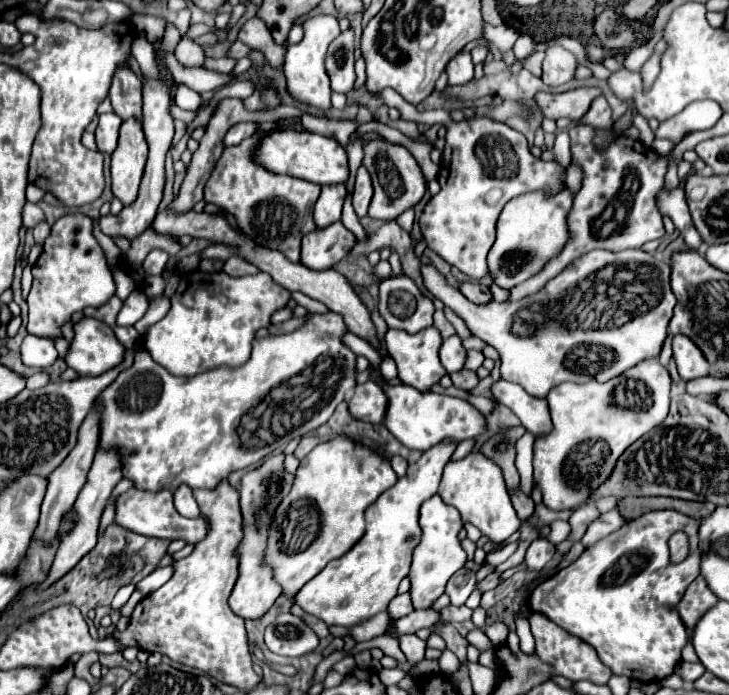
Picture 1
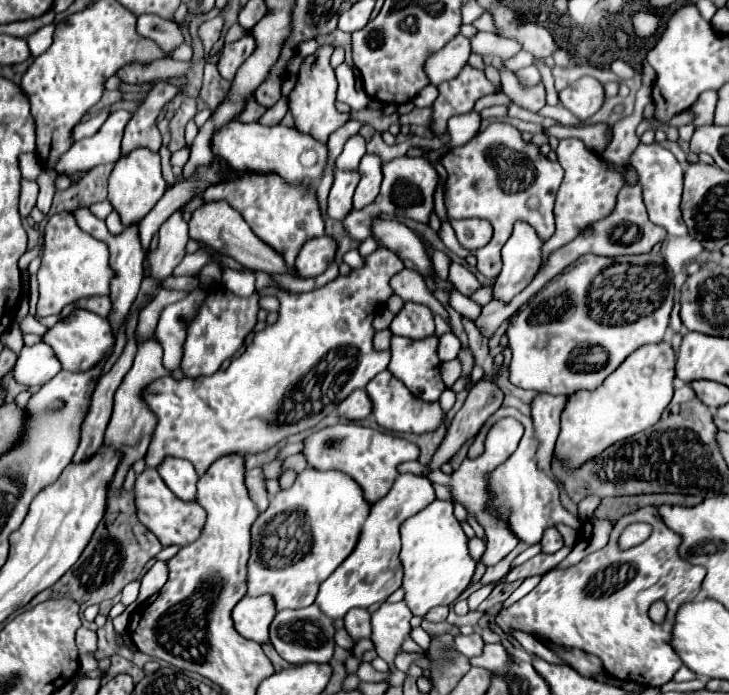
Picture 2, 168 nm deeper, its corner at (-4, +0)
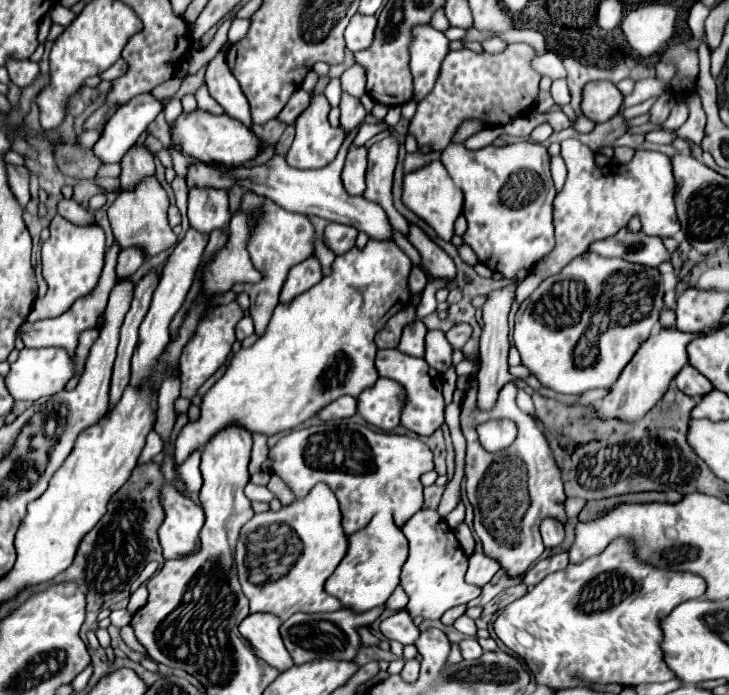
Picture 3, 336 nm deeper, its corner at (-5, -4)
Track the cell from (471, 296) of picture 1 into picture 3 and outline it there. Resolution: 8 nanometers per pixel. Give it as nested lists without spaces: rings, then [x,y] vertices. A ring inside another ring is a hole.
[[[410,226],[408,240],[418,248],[418,252],[422,254],[422,262],[432,276],[450,278],[450,280],[456,278],[454,260],[438,244],[434,244],[418,226]]]

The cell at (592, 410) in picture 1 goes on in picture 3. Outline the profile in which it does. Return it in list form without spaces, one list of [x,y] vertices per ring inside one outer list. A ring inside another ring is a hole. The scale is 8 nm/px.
[[[662,328],[662,330],[652,332],[652,336],[632,356],[630,364],[626,364],[626,368],[622,370],[622,376],[608,390],[608,394],[600,402],[594,404],[594,408],[596,408],[594,414],[598,416],[598,420],[626,420],[626,422],[642,420],[642,416],[646,416],[646,412],[650,412],[650,408],[654,408],[658,404],[658,400],[662,400],[662,396],[668,392],[668,386],[674,380],[674,376],[688,362],[686,344],[692,338],[696,338],[696,336],[678,332],[674,328],[670,328],[670,330]]]

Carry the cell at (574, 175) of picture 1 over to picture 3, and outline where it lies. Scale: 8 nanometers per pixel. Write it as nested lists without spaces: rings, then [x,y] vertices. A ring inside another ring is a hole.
[[[568,138],[562,144],[560,156],[566,162],[568,178],[560,194],[554,198],[554,228],[556,228],[556,246],[548,252],[538,264],[532,266],[528,278],[518,286],[516,302],[522,304],[542,280],[552,274],[558,274],[574,256],[580,256],[588,250],[590,242],[608,238],[616,234],[622,226],[630,222],[636,214],[642,220],[642,230],[650,236],[668,238],[680,232],[680,224],[674,210],[674,190],[676,180],[672,172],[670,158],[662,152],[636,150],[634,158],[628,164],[608,164],[598,166],[594,162],[594,152],[576,138]]]

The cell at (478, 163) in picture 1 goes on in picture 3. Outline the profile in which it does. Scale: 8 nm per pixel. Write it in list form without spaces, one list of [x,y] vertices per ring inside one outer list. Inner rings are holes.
[[[516,142],[504,148],[490,144],[480,150],[448,144],[440,160],[464,194],[468,228],[462,240],[484,266],[512,278],[520,268],[532,268],[554,248],[552,200],[556,190],[550,176],[550,156],[542,144]]]

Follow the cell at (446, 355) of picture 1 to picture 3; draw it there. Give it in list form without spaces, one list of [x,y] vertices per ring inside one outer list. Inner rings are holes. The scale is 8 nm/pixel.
[[[432,330],[426,334],[426,354],[424,360],[438,372],[446,372],[452,366],[452,344],[446,340],[446,334]]]

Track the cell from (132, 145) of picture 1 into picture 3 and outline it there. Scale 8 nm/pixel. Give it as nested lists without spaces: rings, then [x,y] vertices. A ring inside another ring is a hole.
[[[146,176],[146,180],[140,180],[140,184],[136,184],[134,190],[130,192],[122,190],[108,208],[112,232],[120,248],[142,246],[146,256],[154,256],[160,254],[162,250],[174,248],[178,244],[178,236],[168,226],[166,210],[168,210],[168,194],[156,176]]]

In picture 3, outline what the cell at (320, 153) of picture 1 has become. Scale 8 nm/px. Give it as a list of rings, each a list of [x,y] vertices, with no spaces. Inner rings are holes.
[[[196,110],[194,114],[182,114],[178,118],[176,126],[172,128],[172,142],[180,142],[186,154],[208,164],[216,162],[226,166],[240,166],[244,162],[252,162],[262,152],[260,138],[240,120],[230,118],[226,114],[214,116],[202,110]]]

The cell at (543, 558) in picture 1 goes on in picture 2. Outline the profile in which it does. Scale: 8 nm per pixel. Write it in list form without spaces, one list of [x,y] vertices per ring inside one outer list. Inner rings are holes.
[[[547,528],[547,530],[543,532],[541,546],[543,546],[543,552],[547,552],[547,554],[553,554],[553,552],[557,552],[557,550],[563,548],[563,538],[561,538],[561,534],[557,532],[557,528]]]

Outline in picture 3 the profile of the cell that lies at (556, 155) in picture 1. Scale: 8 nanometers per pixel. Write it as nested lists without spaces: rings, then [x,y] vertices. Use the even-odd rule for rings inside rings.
[[[561,156],[551,158],[550,171],[556,191],[559,192],[564,186],[567,176],[566,165]]]

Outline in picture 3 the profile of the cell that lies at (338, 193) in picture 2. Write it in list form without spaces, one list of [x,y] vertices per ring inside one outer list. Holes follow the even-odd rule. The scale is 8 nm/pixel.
[[[350,146],[348,156],[346,156],[346,166],[342,170],[342,184],[350,196],[362,196],[366,184],[364,184],[364,174],[366,174],[366,148],[356,148]]]

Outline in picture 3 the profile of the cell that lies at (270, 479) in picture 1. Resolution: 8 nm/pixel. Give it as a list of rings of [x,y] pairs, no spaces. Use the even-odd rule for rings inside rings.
[[[268,612],[248,614],[246,620],[242,620],[242,624],[238,626],[242,638],[250,642],[250,646],[260,658],[278,668],[280,672],[284,672],[294,662],[282,644],[278,628],[280,620],[276,616],[270,616]]]

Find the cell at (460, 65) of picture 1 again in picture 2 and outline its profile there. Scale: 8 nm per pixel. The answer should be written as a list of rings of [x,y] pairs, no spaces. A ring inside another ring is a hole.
[[[457,34],[451,42],[447,42],[441,50],[433,52],[425,60],[425,74],[433,86],[439,86],[441,82],[457,76],[465,62],[469,60],[471,44],[465,36]]]

